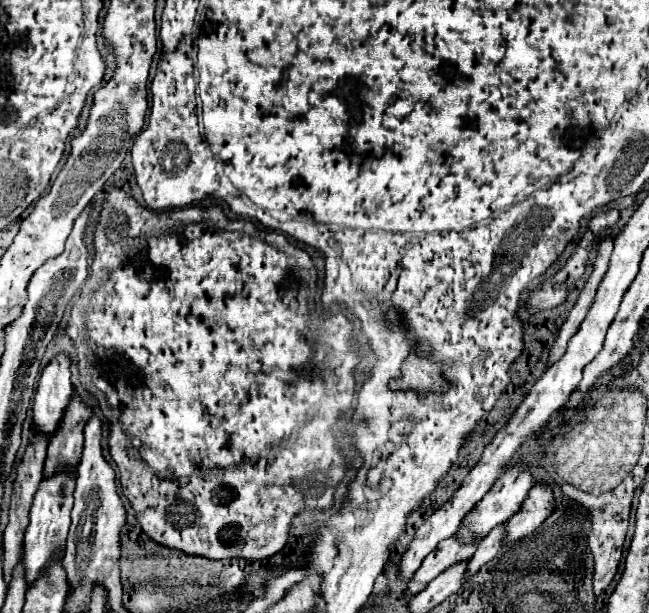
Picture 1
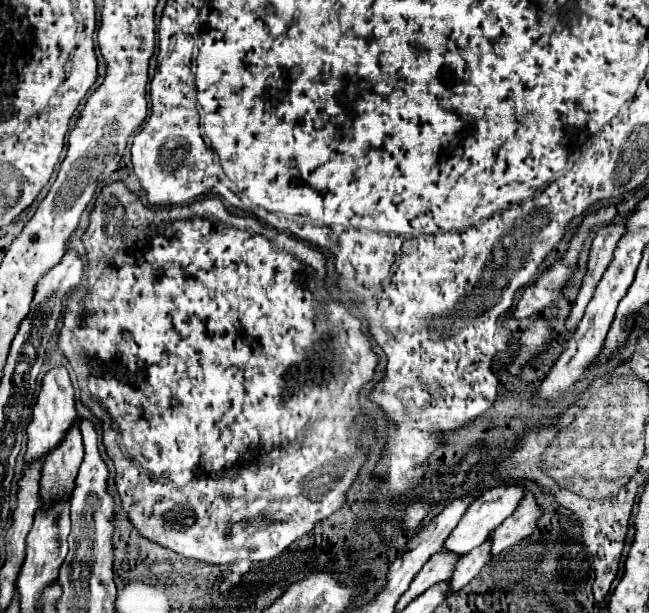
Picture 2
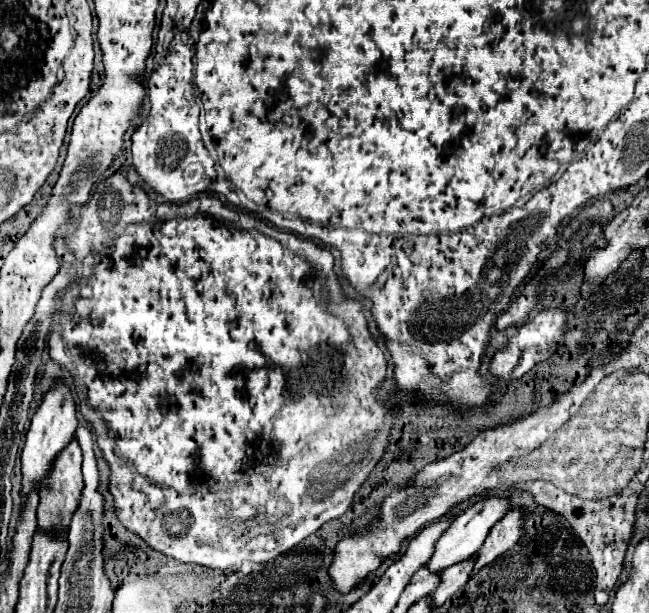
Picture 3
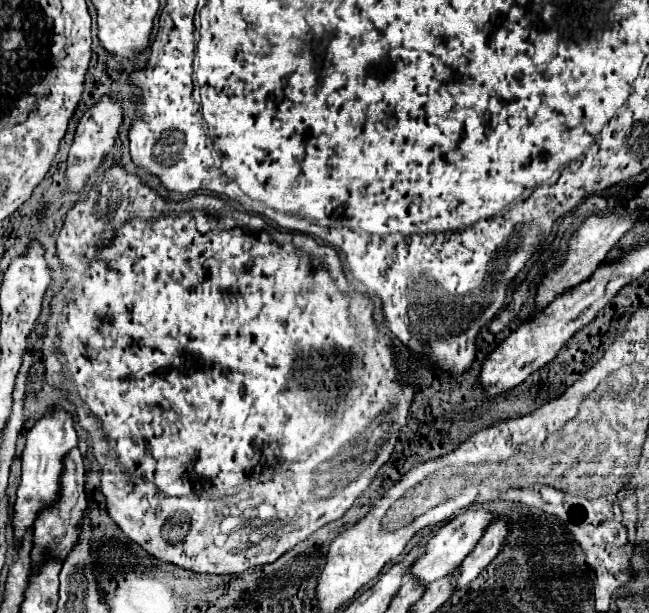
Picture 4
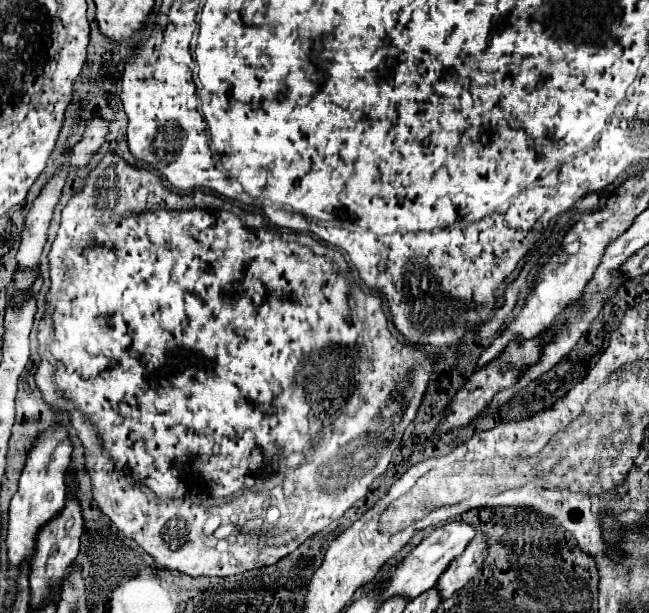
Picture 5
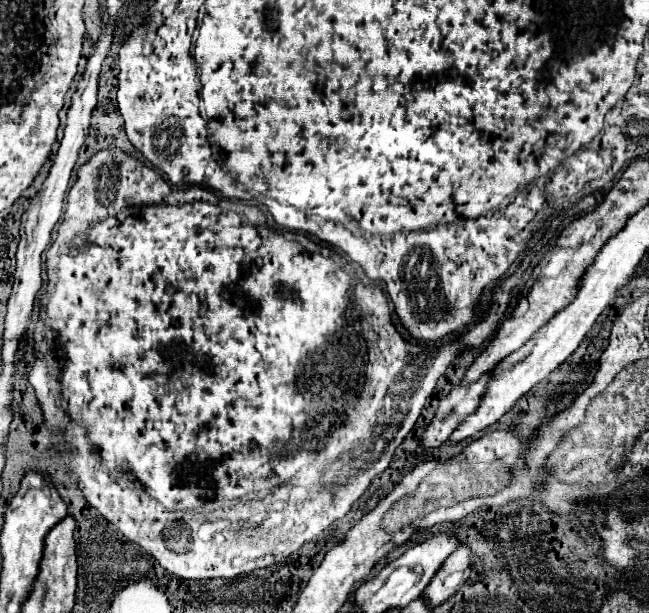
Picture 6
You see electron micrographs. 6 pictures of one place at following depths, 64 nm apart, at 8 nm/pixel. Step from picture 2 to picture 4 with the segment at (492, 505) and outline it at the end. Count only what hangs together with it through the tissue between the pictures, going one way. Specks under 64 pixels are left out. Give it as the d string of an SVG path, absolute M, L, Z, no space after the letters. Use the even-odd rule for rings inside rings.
M466 510L460 516L448 520L440 528L436 528L436 532L426 542L424 554L420 558L416 558L414 564L410 566L408 576L420 580L424 586L428 586L430 582L434 582L442 576L448 576L452 572L452 568L456 568L456 564L460 564L460 560L464 560L464 556L468 556L468 552L472 552L472 544L476 544L476 540L480 540L480 534L484 534L484 528L490 524L490 520L492 520L490 512Z

